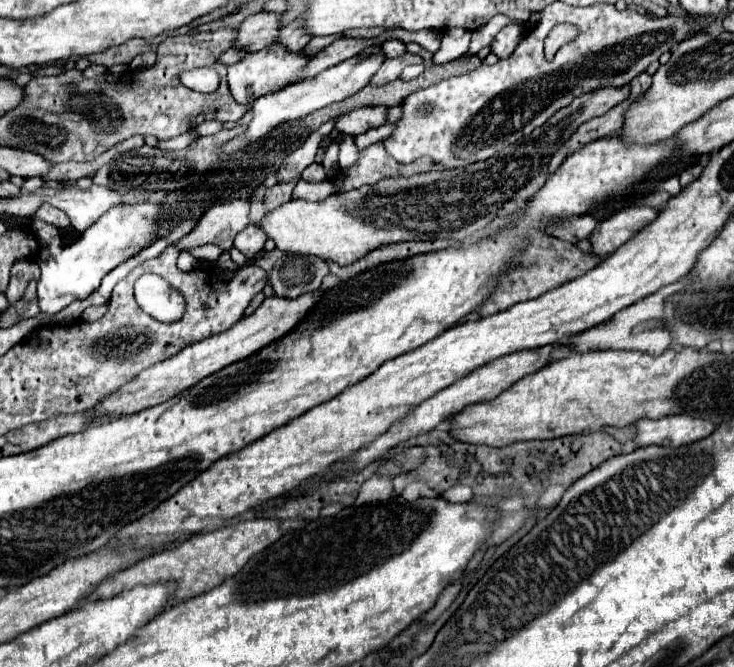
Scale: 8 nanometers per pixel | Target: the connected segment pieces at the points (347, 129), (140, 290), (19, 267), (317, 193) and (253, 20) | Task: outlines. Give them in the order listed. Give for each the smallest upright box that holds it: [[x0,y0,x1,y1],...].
[[336,106,388,136],[134,274,182,322],[6,260,40,302],[292,180,332,202],[234,12,280,52]]

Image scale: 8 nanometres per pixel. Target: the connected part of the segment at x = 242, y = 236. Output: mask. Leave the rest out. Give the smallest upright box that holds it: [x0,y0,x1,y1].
[234,224,268,260]

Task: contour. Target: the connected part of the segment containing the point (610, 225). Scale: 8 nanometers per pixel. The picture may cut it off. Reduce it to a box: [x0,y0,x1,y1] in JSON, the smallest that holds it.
[590,206,658,254]

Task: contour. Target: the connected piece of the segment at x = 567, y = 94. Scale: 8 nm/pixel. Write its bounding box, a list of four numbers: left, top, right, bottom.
[384,2,700,168]

